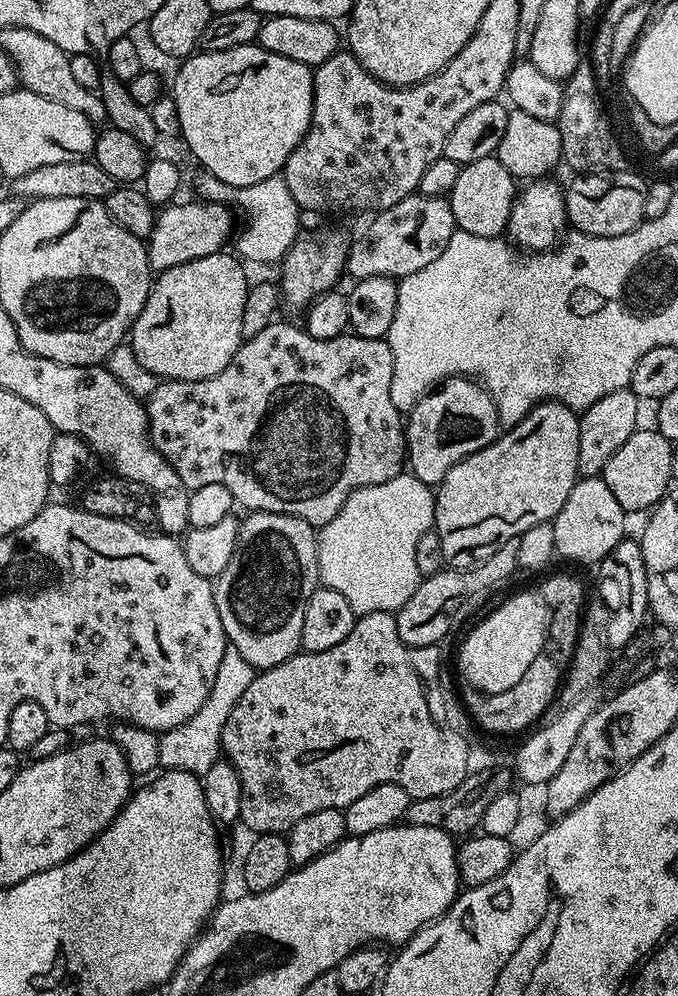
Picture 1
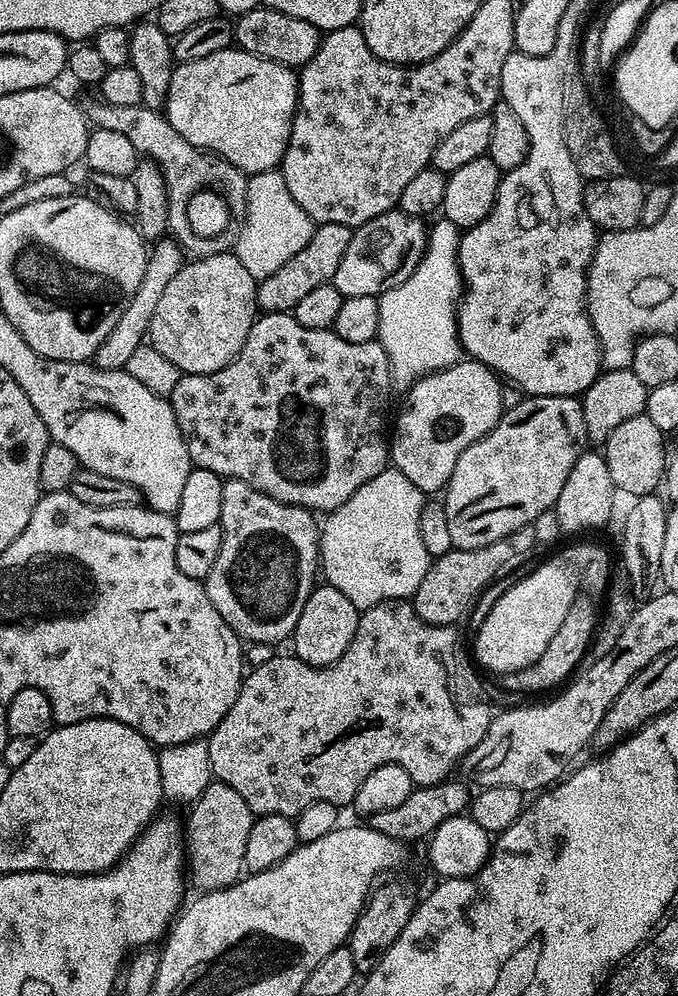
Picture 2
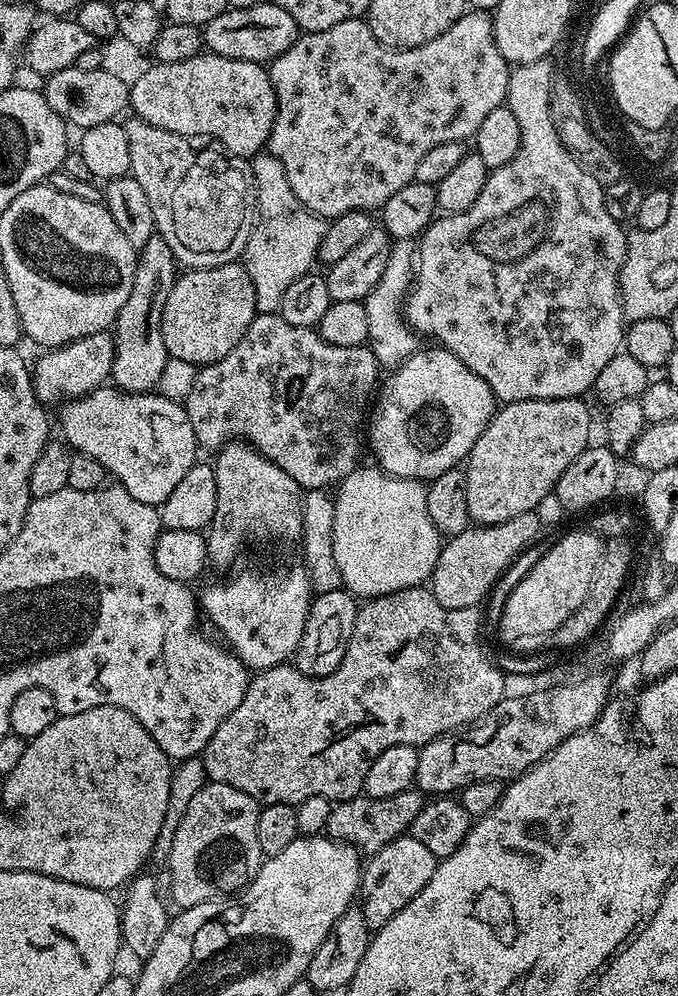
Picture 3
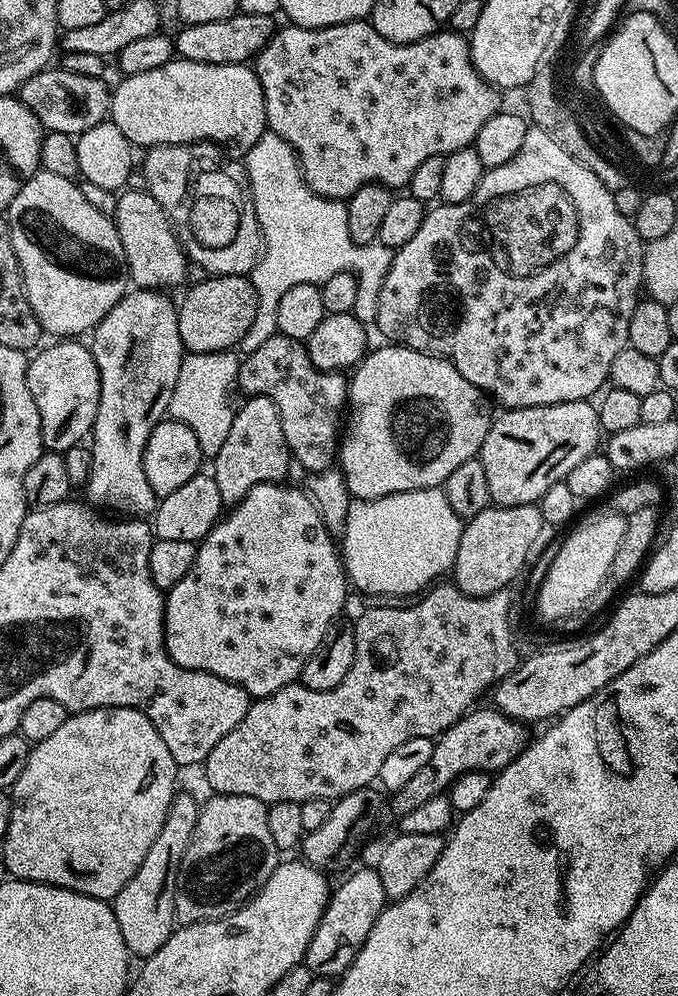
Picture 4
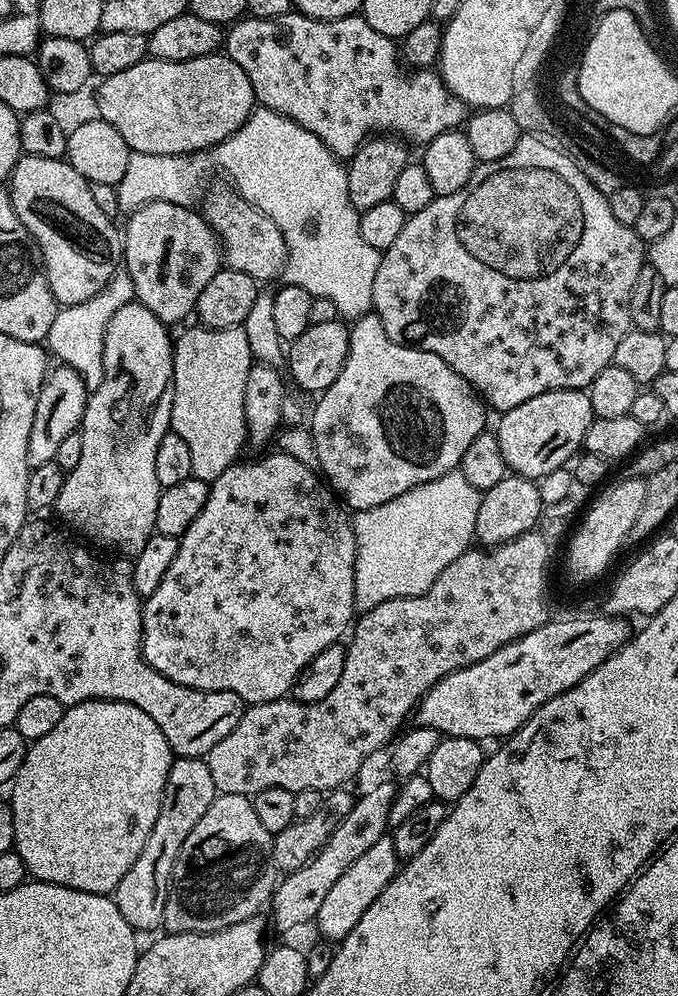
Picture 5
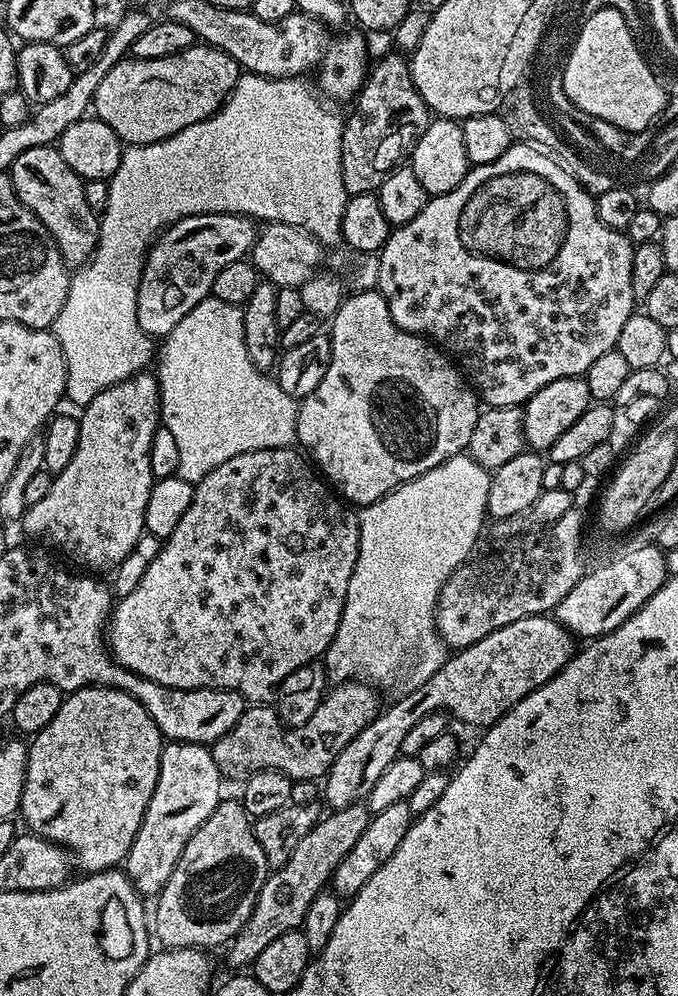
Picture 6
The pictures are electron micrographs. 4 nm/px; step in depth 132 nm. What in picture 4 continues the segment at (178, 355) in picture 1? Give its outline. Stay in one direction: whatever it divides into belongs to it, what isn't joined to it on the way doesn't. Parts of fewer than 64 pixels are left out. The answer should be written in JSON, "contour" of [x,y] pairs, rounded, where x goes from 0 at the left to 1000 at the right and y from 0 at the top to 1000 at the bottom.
{"contour":[[[316,277],[289,285],[263,305],[263,335],[273,350],[286,353],[335,353],[353,346],[369,331],[381,311],[378,292],[366,277]]]}

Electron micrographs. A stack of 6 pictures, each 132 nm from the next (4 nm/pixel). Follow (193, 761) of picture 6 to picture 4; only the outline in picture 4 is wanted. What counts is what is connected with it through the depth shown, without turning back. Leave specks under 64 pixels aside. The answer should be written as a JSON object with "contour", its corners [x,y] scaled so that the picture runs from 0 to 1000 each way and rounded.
{"contour":[[[271,793],[261,794],[245,817],[245,825],[239,825],[239,833],[233,833],[233,841],[227,841],[227,849],[215,853],[215,861],[209,861],[209,869],[204,869],[198,882],[192,882],[192,886],[186,886],[170,904],[164,905],[174,922],[174,934],[180,934],[180,946],[186,946],[196,961],[226,960],[239,954],[255,938],[260,928],[260,872],[265,870],[268,857],[274,857],[294,816],[292,803]]]}

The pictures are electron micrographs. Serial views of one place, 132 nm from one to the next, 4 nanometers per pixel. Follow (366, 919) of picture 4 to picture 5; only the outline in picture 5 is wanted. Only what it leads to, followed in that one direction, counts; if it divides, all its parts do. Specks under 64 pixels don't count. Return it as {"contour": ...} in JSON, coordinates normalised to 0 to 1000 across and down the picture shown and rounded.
{"contour":[[[568,837],[552,845],[552,849],[546,849],[546,853],[540,853],[540,857],[531,858],[510,872],[510,878],[504,878],[504,882],[499,882],[499,886],[493,886],[491,892],[481,897],[481,902],[475,906],[475,914],[469,914],[463,932],[478,939],[473,941],[479,945],[507,944],[510,938],[516,938],[516,934],[522,934],[522,930],[528,930],[528,922],[534,922],[534,918],[540,918],[546,906],[552,906],[552,902],[558,902],[558,898],[563,898],[569,889],[584,881],[586,874],[587,860],[581,853],[581,845],[577,838]]]}

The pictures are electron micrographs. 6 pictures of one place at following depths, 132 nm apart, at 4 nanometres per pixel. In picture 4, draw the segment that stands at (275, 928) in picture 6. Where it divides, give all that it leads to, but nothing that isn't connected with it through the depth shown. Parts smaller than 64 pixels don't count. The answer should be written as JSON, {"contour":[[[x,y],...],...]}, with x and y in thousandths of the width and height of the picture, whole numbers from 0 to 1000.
{"contour":[[[732,711],[705,712],[692,714],[683,722],[650,736],[640,745],[642,751],[634,757],[633,764],[611,777],[609,781],[605,781],[603,785],[599,785],[599,788],[577,796],[574,803],[580,820],[597,819],[612,810],[622,809],[624,805],[631,805],[634,801],[656,796],[680,777],[690,774],[733,775],[773,754],[776,731],[771,726],[745,719]]]}

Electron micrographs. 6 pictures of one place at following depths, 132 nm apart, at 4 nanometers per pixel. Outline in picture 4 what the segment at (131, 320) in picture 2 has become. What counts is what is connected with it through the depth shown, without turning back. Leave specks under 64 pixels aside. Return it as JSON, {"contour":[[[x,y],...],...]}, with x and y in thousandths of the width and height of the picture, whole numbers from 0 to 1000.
{"contour":[[[112,339],[84,340],[72,349],[60,348],[52,354],[55,357],[49,356],[41,363],[38,388],[44,388],[44,396],[50,396],[50,408],[56,408],[62,444],[72,454],[94,455],[97,452],[103,452],[103,448],[119,445],[134,435],[139,420],[145,416],[145,404],[147,403],[145,363],[139,363],[134,348],[128,344],[118,344],[124,343]]]}

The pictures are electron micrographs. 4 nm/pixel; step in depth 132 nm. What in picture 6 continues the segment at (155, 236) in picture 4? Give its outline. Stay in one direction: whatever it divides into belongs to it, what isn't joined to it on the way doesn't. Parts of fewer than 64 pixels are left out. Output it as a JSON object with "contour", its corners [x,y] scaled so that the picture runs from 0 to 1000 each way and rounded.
{"contour":[[[299,213],[291,217],[271,217],[263,223],[242,230],[224,243],[218,256],[212,258],[212,270],[204,287],[204,327],[215,336],[226,339],[240,339],[292,307],[292,303],[305,301],[316,279],[339,263],[361,260],[378,246],[381,236],[379,222],[370,217],[357,217],[345,213]]]}

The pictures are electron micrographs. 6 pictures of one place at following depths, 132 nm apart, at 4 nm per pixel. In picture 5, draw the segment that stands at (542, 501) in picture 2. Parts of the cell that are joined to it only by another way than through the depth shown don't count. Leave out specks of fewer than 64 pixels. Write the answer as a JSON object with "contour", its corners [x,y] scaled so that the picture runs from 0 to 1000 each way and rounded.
{"contour":[[[824,390],[758,408],[736,421],[737,427],[730,427],[729,433],[749,474],[794,484],[811,472],[833,469],[860,451],[864,432],[876,419],[866,393]]]}

